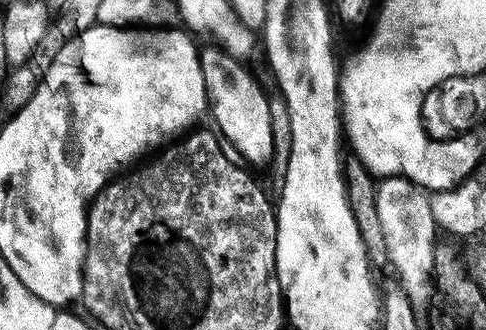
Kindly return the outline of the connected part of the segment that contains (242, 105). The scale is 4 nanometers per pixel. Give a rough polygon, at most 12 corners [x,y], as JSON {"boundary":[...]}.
{"boundary":[[224,49],[200,57],[216,130],[246,164],[273,155],[264,89]]}

